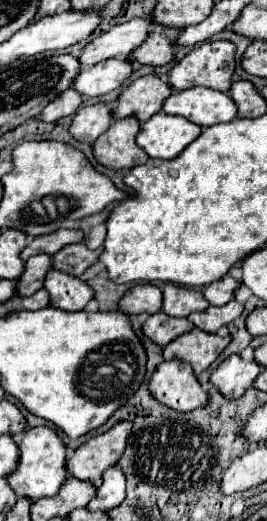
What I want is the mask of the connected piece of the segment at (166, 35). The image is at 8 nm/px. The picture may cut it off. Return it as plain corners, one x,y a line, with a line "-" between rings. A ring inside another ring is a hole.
155,25
149,29
149,37
129,53
129,61
137,61
141,65
167,65
173,61
173,53
177,47
177,35
183,29
171,29
171,27
161,27

